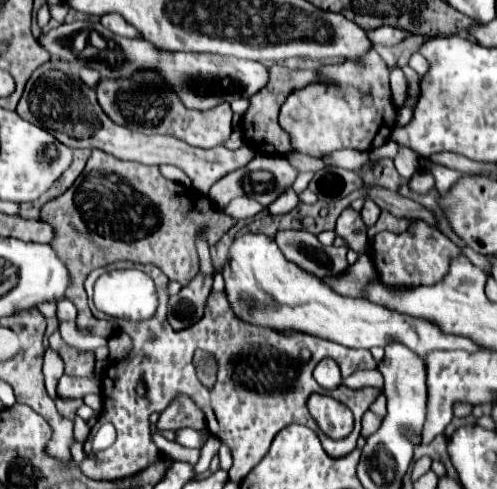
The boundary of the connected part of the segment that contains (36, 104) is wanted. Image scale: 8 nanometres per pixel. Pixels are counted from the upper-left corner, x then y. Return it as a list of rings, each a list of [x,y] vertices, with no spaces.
[[[49,60],[31,74],[25,92],[17,104],[17,114],[33,122],[35,126],[41,126],[43,130],[51,132],[59,142],[63,142],[69,148],[99,148],[107,154],[113,154],[119,160],[135,160],[141,164],[173,164],[191,178],[191,186],[203,196],[209,196],[209,188],[211,184],[215,184],[215,180],[219,180],[231,170],[243,168],[255,156],[255,150],[249,146],[241,146],[237,150],[215,146],[203,150],[189,146],[187,142],[177,140],[173,136],[143,136],[139,132],[131,132],[123,126],[117,126],[99,108],[95,90],[89,86],[85,88],[81,78],[73,76],[69,64],[61,60]]]

